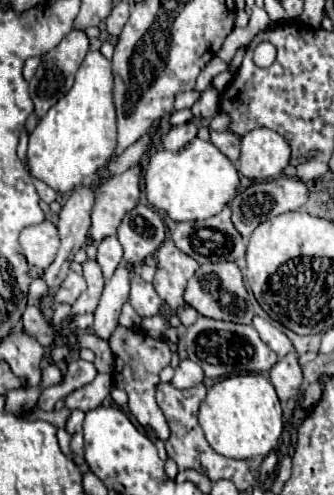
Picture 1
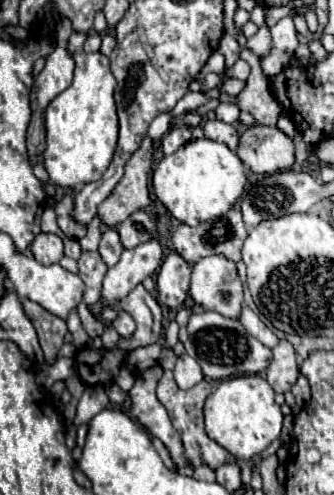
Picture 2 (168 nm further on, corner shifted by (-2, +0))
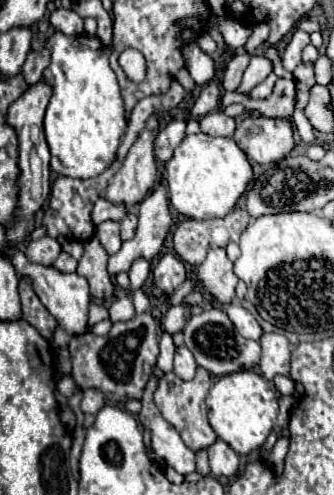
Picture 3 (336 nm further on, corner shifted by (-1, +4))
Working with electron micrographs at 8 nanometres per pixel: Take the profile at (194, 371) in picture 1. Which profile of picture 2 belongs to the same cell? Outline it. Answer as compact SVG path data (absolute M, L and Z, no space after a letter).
M183 354L177 358L177 364L173 368L173 374L175 374L175 382L179 388L187 390L187 388L193 388L195 384L199 384L205 376L203 376L203 370L201 366L197 364L195 358Z

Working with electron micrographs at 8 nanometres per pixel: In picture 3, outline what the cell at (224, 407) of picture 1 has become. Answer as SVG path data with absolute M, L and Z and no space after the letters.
M240 370L218 378L218 382L208 392L206 404L210 426L214 428L218 438L222 438L240 456L246 456L264 446L278 416L274 386L262 374L256 374L252 370Z

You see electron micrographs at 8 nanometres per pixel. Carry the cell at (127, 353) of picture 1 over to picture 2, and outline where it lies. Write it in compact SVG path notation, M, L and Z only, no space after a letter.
M159 364L137 374L135 384L129 390L129 398L131 398L129 412L145 426L145 430L151 436L157 436L169 448L171 458L177 466L185 466L187 460L183 458L181 436L173 428L165 406L155 396L155 388L161 376L163 376L163 368Z

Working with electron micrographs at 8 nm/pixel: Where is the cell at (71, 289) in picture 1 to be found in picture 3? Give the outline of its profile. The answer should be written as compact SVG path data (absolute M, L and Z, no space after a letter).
M16 250L16 254L12 254L12 262L16 266L18 276L30 276L34 290L38 294L38 298L42 300L42 304L48 308L48 312L56 318L58 326L62 326L70 336L74 334L84 334L90 330L88 326L88 306L90 306L90 288L88 288L88 280L80 274L64 274L58 272L52 266L40 266L34 262L28 262L26 254Z

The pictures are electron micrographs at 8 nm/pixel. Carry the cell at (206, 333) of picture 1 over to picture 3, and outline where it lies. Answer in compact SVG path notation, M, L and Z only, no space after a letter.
M220 308L204 310L202 314L192 316L184 328L184 340L186 348L194 354L196 364L206 368L214 376L232 374L238 370L250 370L260 362L260 344L236 334L236 328L232 326L230 318Z

